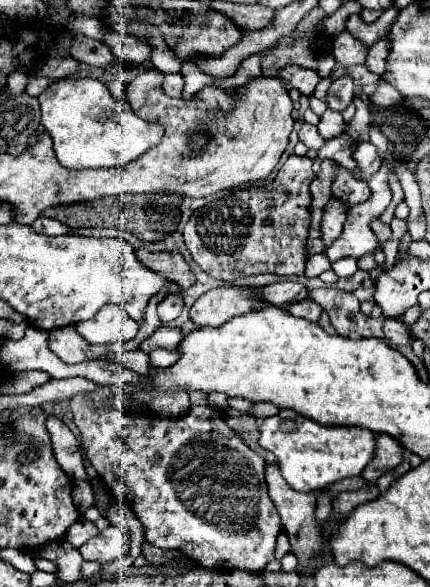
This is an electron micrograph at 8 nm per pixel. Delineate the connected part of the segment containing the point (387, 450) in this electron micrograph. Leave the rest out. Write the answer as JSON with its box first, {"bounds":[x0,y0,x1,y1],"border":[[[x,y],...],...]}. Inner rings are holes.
{"bounds":[362,434,404,482],"border":[[[378,434],[376,436],[374,458],[366,466],[366,470],[362,470],[362,476],[368,482],[376,482],[384,472],[394,470],[394,466],[398,466],[398,462],[402,462],[402,458],[404,458],[402,446],[396,440],[392,440],[390,436]]]}

